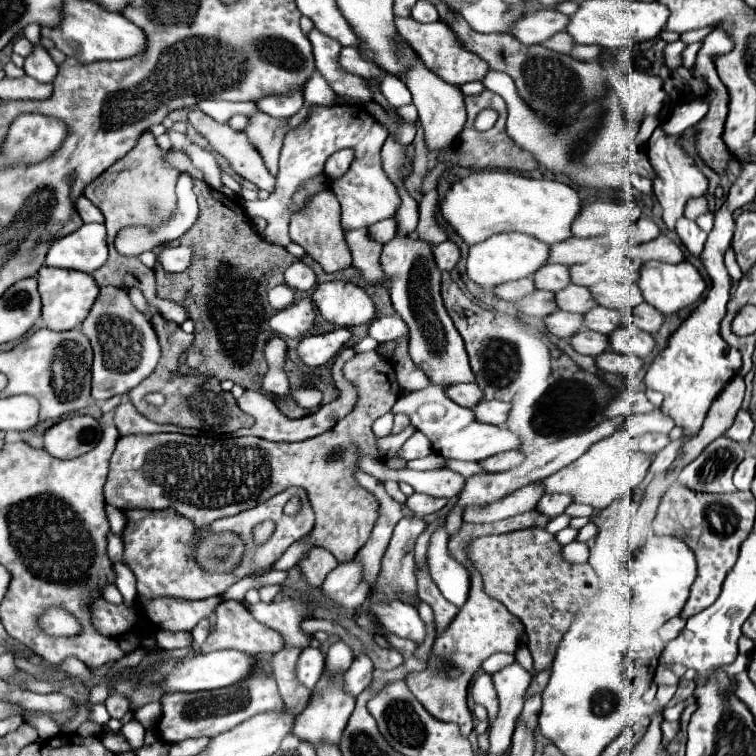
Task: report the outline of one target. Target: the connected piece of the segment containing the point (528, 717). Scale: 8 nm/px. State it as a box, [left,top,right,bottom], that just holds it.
[518,694,541,730]

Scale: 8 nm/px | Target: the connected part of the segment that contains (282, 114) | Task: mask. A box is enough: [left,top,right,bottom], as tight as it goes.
[257,92,305,118]

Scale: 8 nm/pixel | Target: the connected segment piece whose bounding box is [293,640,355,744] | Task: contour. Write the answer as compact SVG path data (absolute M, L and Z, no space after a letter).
M337 640L335 644L329 646L329 652L325 656L325 670L323 670L315 690L311 692L311 700L309 700L307 708L295 720L295 726L293 726L295 736L299 736L301 740L309 740L311 744L321 744L321 742L339 744L343 728L355 708L355 698L351 698L351 694L347 694L343 690L343 678L341 678L343 672L351 668L353 660L355 660L353 650L343 640Z

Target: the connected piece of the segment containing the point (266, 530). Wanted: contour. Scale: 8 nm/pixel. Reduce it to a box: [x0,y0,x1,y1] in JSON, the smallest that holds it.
[253,521,275,545]

